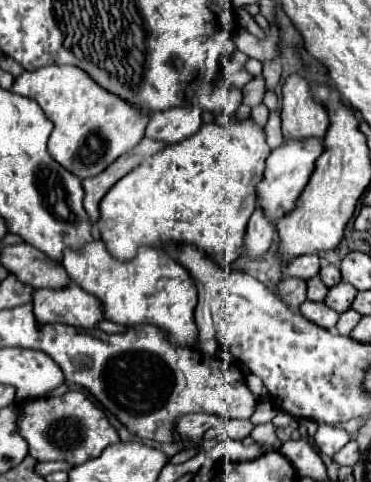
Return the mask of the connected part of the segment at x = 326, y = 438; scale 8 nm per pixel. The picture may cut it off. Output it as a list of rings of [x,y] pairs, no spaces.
[[[319,425],[319,431],[315,435],[317,449],[329,457],[333,457],[349,441],[351,441],[349,433],[343,431],[341,427],[333,427],[333,425]]]

